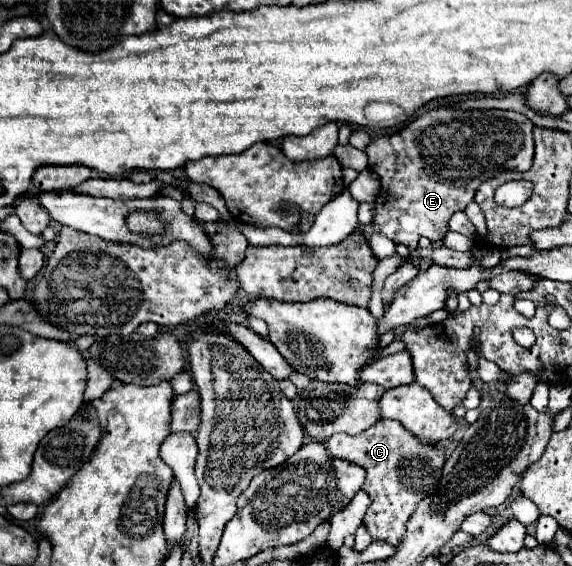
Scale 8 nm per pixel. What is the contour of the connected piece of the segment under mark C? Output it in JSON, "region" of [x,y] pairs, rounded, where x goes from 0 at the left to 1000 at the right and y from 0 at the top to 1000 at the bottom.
{"region":[[[678,740],[657,744],[657,751],[643,754],[629,769],[587,765],[570,779],[570,786],[580,807],[601,807],[640,829],[643,860],[636,860],[636,867],[650,878],[650,892],[636,913],[640,935],[654,956],[696,963],[706,949],[710,924],[727,899],[727,889],[741,882],[741,875],[755,871],[769,850],[766,832],[773,832],[776,822],[776,797],[762,786],[734,783],[727,772],[713,769],[699,747]]]}

